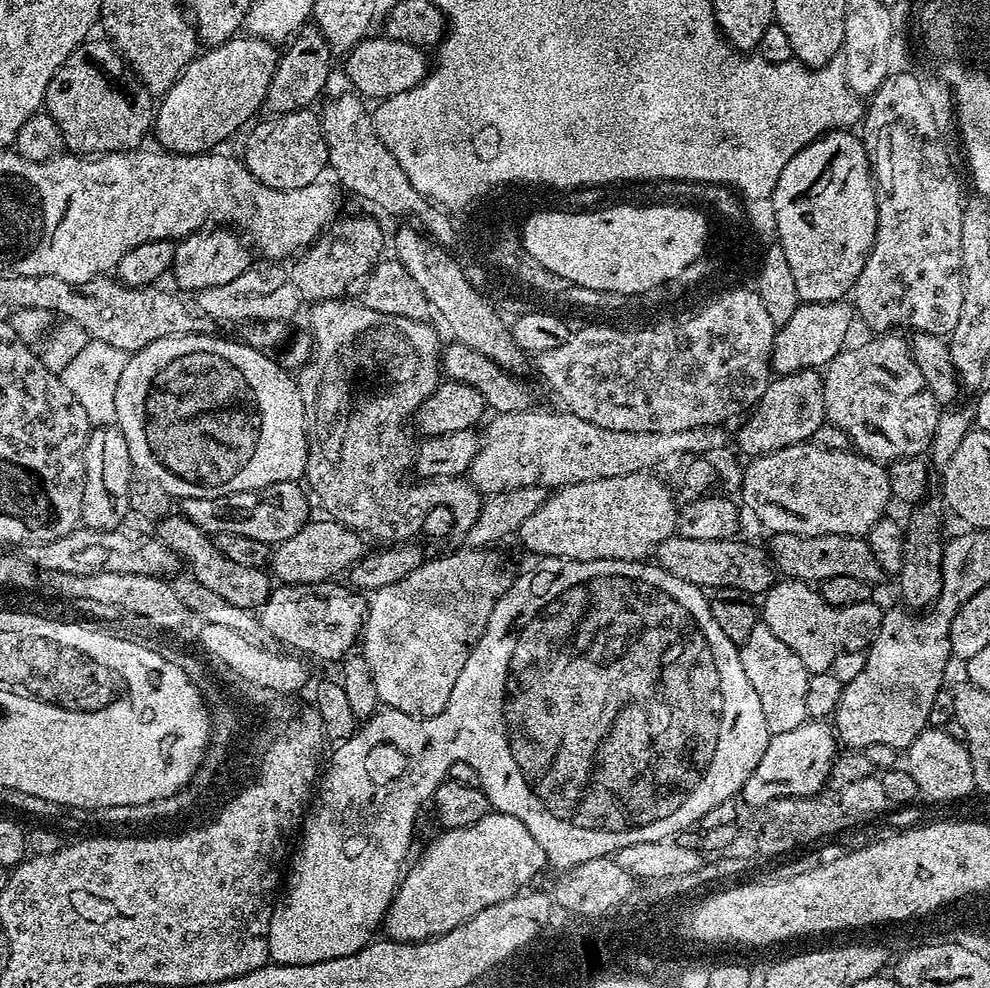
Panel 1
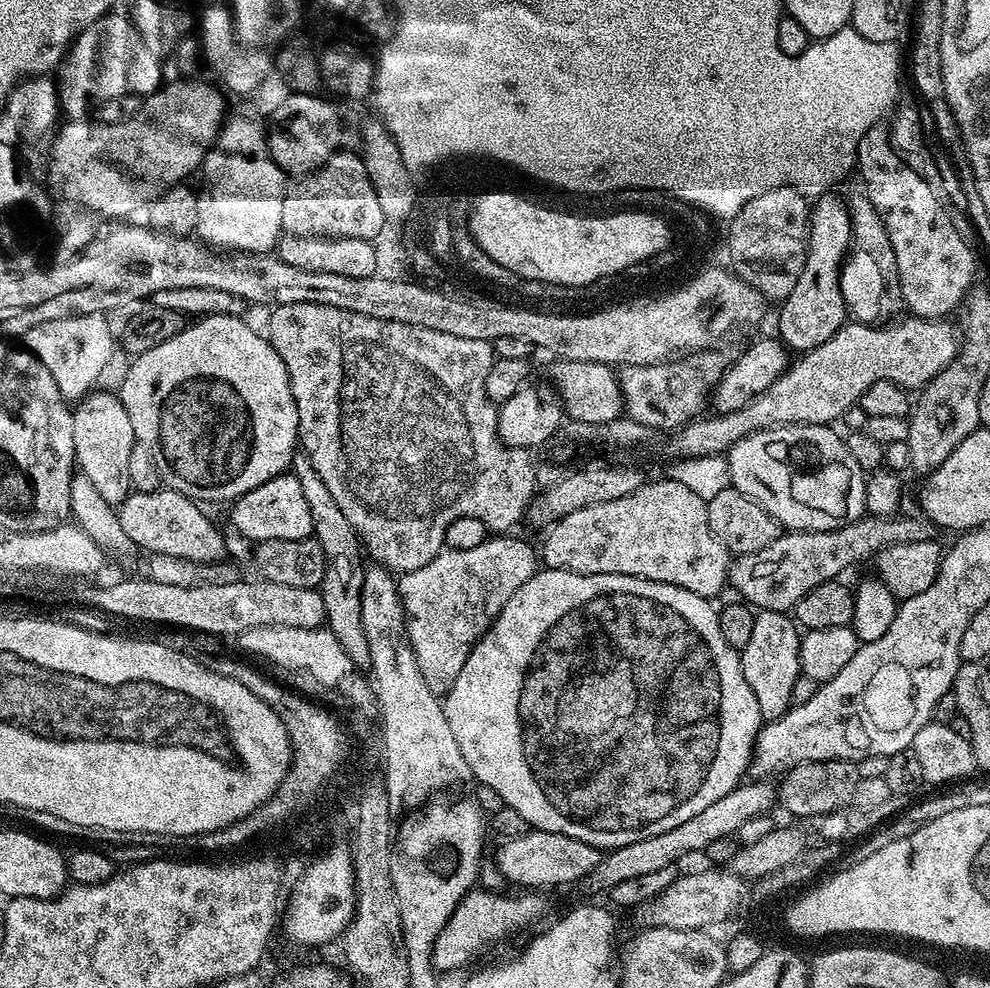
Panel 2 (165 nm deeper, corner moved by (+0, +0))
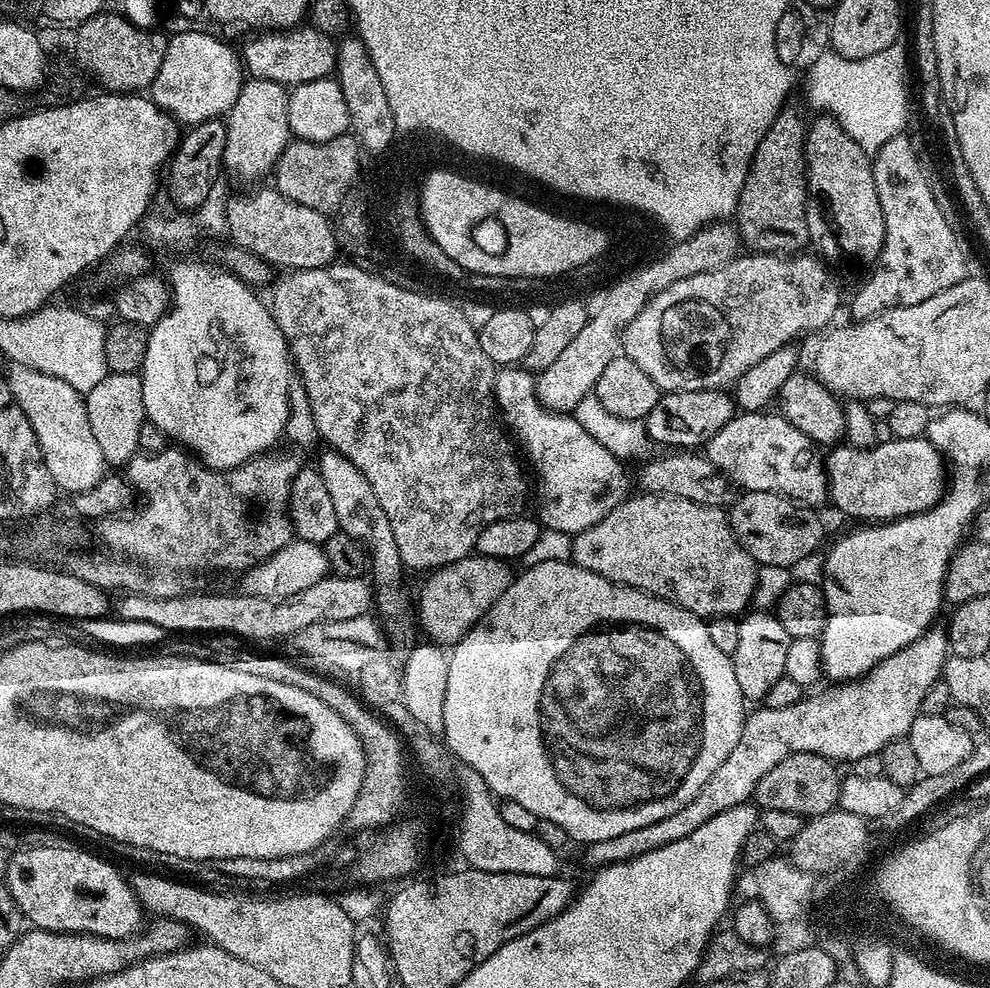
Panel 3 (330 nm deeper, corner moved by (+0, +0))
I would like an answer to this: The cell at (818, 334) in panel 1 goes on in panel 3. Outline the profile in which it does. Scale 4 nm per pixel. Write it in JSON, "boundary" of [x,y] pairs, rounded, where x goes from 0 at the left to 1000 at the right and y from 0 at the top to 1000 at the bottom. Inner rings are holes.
{"boundary":[[[718,393],[717,395],[693,395],[692,397],[671,397],[666,407],[657,415],[657,419],[651,422],[651,430],[655,436],[655,444],[660,450],[667,451],[672,449],[675,455],[703,455],[708,451],[714,450],[716,445],[737,427],[739,422],[744,420],[742,404],[738,400],[734,401],[734,396]]]}

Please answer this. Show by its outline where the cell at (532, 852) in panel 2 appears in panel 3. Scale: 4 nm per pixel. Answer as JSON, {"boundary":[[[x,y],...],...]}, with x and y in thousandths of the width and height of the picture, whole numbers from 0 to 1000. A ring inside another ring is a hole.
{"boundary":[[[942,634],[919,650],[919,654],[887,670],[887,674],[880,676],[874,684],[836,694],[840,696],[834,697],[832,704],[813,703],[805,713],[794,715],[791,719],[768,715],[765,721],[757,720],[752,727],[749,747],[745,747],[733,771],[721,779],[717,791],[705,800],[702,808],[693,812],[689,820],[681,820],[677,828],[669,828],[665,832],[657,832],[657,836],[644,836],[644,840],[593,855],[589,861],[595,880],[611,879],[613,874],[632,872],[641,866],[655,864],[657,860],[677,856],[677,852],[685,852],[701,844],[701,840],[717,832],[721,824],[757,813],[763,807],[764,797],[771,785],[778,783],[778,779],[782,779],[782,775],[798,763],[813,761],[833,765],[841,771],[862,771],[890,761],[900,749],[916,746],[919,735],[929,724],[935,698],[951,687],[954,669],[959,663],[957,639]]]}

